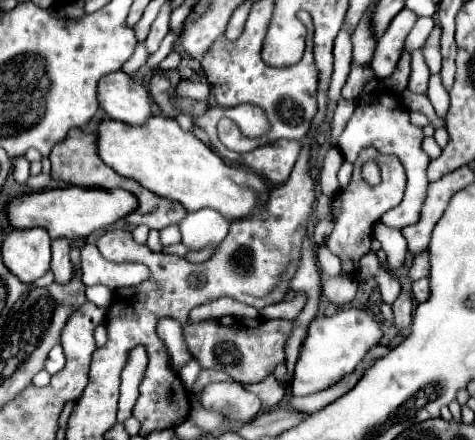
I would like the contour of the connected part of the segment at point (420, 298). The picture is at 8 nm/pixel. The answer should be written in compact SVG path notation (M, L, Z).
M421 278L421 280L413 282L411 294L413 294L415 302L425 302L425 296L429 296L429 280L427 278Z

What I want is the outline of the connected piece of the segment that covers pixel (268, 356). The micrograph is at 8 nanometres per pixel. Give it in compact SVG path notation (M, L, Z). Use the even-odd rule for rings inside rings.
M223 316L217 320L187 322L183 326L183 338L201 368L215 368L227 372L241 384L255 384L269 376L277 364L285 362L285 340L291 332L291 320L267 320L267 318L243 318Z

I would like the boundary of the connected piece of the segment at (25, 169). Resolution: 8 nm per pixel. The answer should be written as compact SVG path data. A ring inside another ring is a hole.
M17 156L13 160L13 178L17 184L25 184L29 178L29 162L23 156Z

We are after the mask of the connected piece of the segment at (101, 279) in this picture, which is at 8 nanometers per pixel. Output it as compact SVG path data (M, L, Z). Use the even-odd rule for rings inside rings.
M87 244L85 248L81 248L81 270L85 286L103 284L111 290L137 286L149 278L147 266L109 262L99 254L95 244Z

